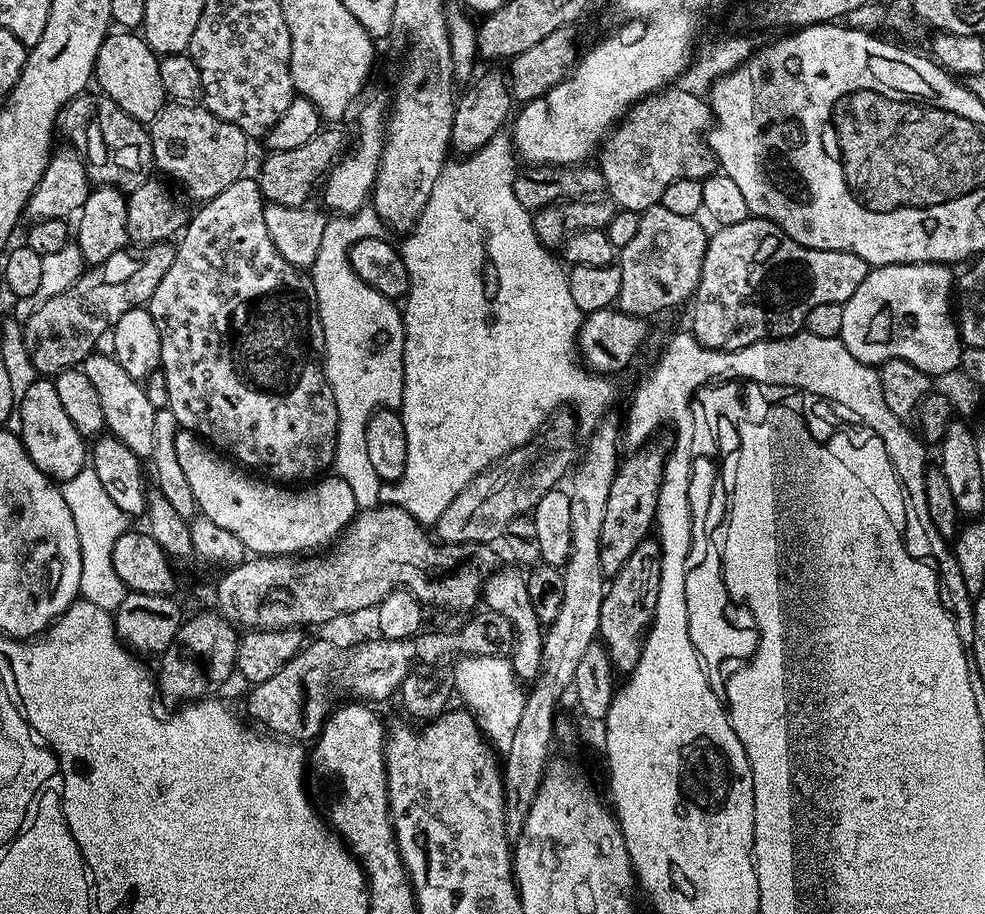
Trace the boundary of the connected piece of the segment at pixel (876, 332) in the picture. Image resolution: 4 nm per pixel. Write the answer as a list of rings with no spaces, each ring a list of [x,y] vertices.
[[[882,264],[873,267],[868,277],[843,304],[842,328],[838,339],[858,362],[879,366],[887,360],[905,360],[918,366],[930,378],[944,376],[960,368],[962,341],[954,315],[953,269],[946,264]]]

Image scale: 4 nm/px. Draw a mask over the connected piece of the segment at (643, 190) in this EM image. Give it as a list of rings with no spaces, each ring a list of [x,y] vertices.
[[[669,86],[632,105],[624,119],[608,133],[598,149],[598,167],[604,175],[604,186],[612,203],[617,209],[642,213],[650,206],[660,203],[670,182],[678,182],[678,178],[703,182],[718,168],[716,155],[712,152],[712,145],[708,143],[708,134],[713,127],[714,117],[709,101],[694,94],[686,94],[686,90],[679,86]]]

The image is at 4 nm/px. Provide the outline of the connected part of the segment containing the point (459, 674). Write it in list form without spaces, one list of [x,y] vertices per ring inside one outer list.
[[[499,655],[485,657],[481,672],[468,672],[458,670],[452,679],[453,687],[458,692],[465,707],[474,712],[474,720],[485,735],[485,739],[492,744],[493,749],[500,754],[510,751],[514,743],[515,731],[518,730],[519,719],[522,718],[522,711],[525,710],[525,698],[527,693],[517,681],[512,671],[511,661]]]

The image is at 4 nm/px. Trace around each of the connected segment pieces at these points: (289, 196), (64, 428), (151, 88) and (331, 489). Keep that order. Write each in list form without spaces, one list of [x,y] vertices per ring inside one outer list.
[[[321,127],[308,142],[295,150],[269,151],[268,157],[264,160],[264,165],[260,168],[258,183],[260,192],[265,201],[270,204],[281,204],[282,206],[294,206],[295,208],[305,207],[312,196],[312,187],[319,185],[332,171],[336,161],[345,155],[344,136],[339,132],[339,127]]]
[[[37,378],[21,400],[20,441],[28,451],[29,458],[53,481],[63,482],[74,478],[86,467],[86,440],[70,422],[62,401],[58,398],[55,383],[48,378]]]
[[[132,30],[109,31],[98,50],[94,80],[100,83],[99,91],[103,95],[141,122],[152,121],[166,103],[157,53],[145,42],[143,35]]]
[[[183,430],[177,431],[174,438],[174,451],[178,454],[182,474],[186,474],[186,482],[196,499],[199,515],[210,519],[215,525],[222,526],[225,530],[230,530],[230,533],[244,544],[245,549],[256,556],[295,557],[297,554],[311,553],[308,552],[311,548],[323,549],[331,545],[358,515],[350,486],[346,486],[342,477],[335,474],[325,475],[307,486],[281,486],[267,479],[255,480],[252,477],[255,475],[249,474],[231,459],[225,458],[217,449],[201,440],[195,432]]]

